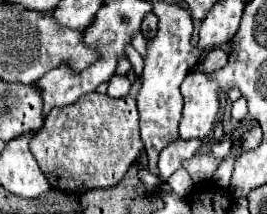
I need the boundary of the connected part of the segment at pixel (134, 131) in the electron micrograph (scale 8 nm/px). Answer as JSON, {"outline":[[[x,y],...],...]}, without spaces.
{"outline":[[[131,44],[126,46],[125,51],[136,73],[132,91],[126,97],[112,99],[94,91],[80,97],[76,103],[70,103],[66,107],[54,107],[48,113],[40,133],[30,141],[32,155],[38,161],[44,177],[48,177],[48,183],[54,185],[52,189],[82,195],[88,189],[116,187],[144,149],[138,133],[136,109],[136,95],[142,85],[140,77],[144,61]]]}

